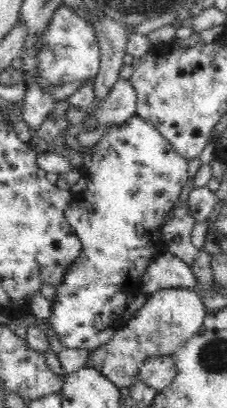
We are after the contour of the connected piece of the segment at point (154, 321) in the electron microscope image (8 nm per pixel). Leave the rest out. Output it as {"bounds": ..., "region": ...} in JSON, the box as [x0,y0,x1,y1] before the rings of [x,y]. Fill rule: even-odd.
{"bounds":[85,288,207,389],"region":[[[170,288],[147,296],[145,305],[112,335],[108,343],[91,350],[85,365],[100,371],[119,389],[134,384],[146,359],[172,355],[194,337],[200,331],[207,314],[200,293],[192,288]]]}

